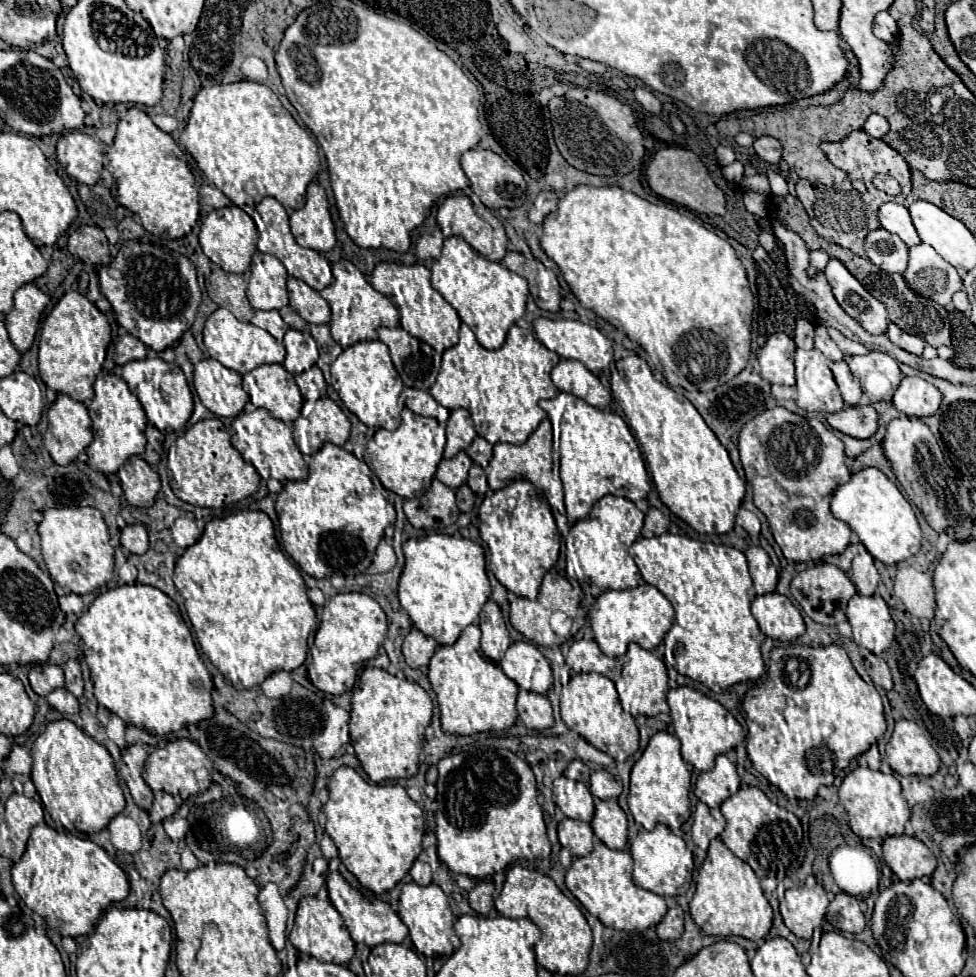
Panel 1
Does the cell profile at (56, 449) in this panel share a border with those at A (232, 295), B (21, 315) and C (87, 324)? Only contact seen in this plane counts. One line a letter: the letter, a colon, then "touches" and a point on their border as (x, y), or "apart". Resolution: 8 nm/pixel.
A: apart
B: apart
C: touches (72, 398)

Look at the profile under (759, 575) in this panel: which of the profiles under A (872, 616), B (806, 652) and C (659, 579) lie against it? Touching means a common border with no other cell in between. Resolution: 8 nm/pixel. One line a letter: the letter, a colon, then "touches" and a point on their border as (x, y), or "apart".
A: apart
B: apart
C: touches (749, 573)

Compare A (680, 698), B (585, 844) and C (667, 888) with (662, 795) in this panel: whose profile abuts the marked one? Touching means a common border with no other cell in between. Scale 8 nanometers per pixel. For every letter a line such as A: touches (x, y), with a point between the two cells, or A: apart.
A: touches (680, 750)
B: apart
C: touches (665, 825)

